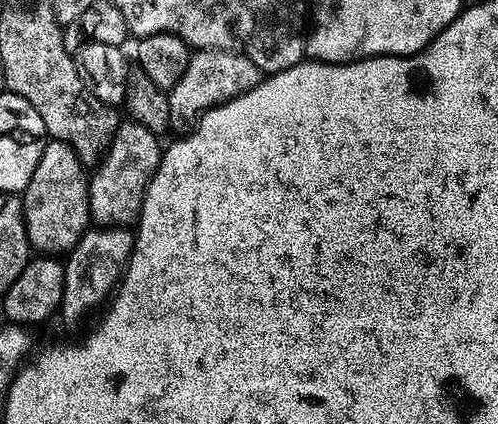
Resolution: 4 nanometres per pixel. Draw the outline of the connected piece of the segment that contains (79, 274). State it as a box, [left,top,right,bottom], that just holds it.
[59,227,134,324]

